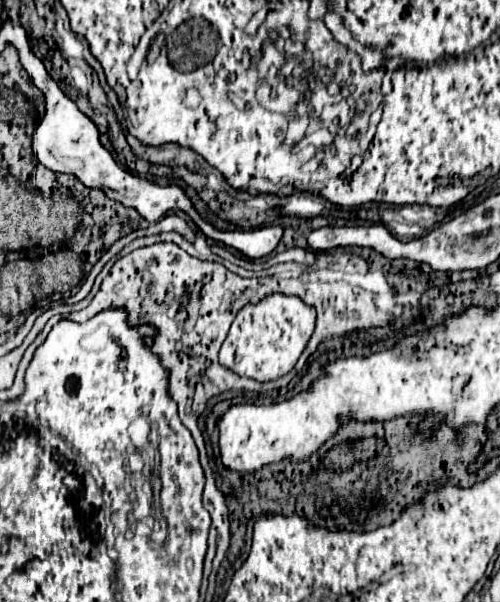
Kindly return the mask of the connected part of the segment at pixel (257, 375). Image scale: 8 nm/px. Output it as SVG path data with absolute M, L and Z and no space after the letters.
M266 295L266 299L258 303L248 303L238 311L230 333L220 349L222 367L234 371L236 375L256 379L260 383L274 381L290 373L306 349L310 335L316 327L316 309L312 305L304 305L304 301L296 295Z

